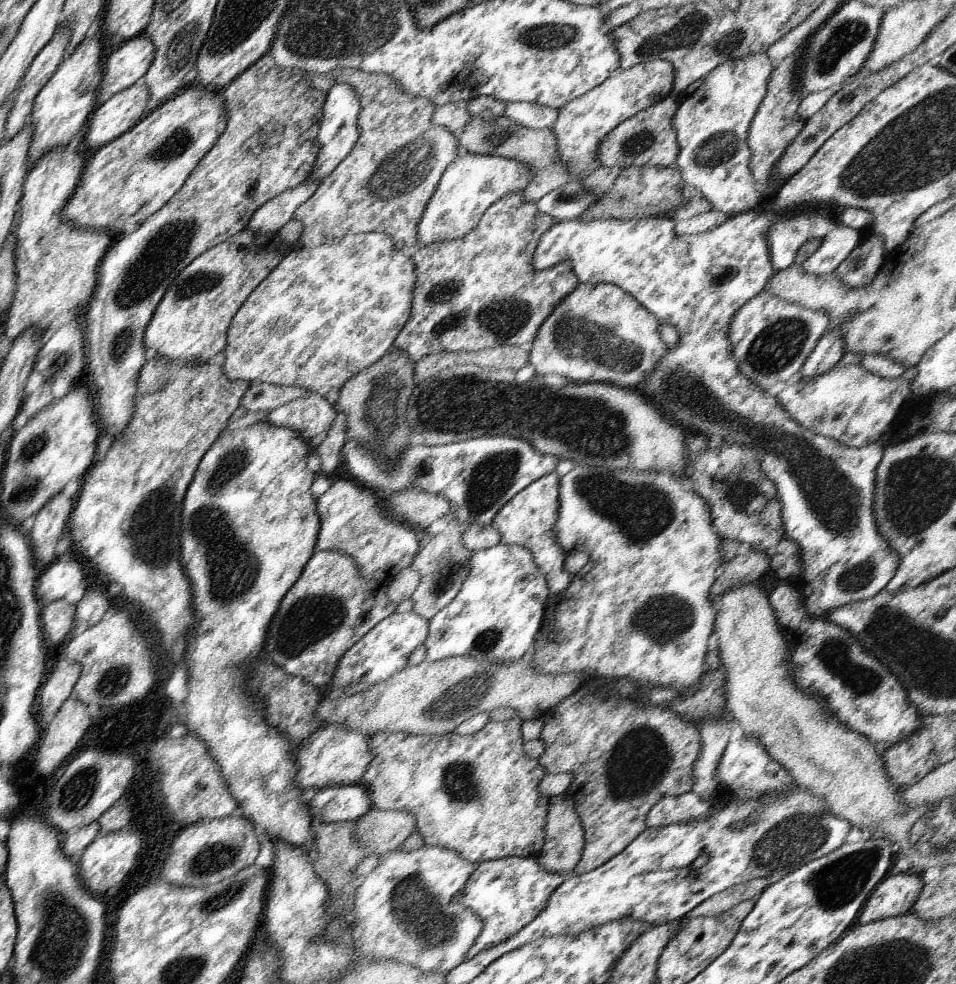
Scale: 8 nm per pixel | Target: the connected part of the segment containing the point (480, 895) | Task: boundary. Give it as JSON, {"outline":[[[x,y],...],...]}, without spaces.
{"outline":[[[507,856],[477,863],[477,868],[465,884],[461,906],[467,906],[481,920],[481,930],[473,940],[473,946],[465,952],[463,961],[471,960],[481,950],[491,948],[505,938],[511,938],[517,930],[529,924],[529,920],[543,910],[551,890],[555,890],[566,876],[549,874],[537,864],[535,857]]]}

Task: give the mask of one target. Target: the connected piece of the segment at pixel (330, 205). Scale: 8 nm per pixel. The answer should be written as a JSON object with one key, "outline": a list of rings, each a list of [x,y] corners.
{"outline":[[[335,68],[335,70],[330,70],[326,74],[329,74],[333,79],[335,84],[347,83],[353,86],[357,97],[359,98],[359,112],[357,114],[356,128],[357,128],[357,140],[354,142],[353,148],[349,151],[349,154],[345,155],[345,160],[321,182],[321,184],[314,190],[313,194],[309,198],[305,199],[293,212],[292,218],[299,221],[303,228],[299,240],[299,245],[295,248],[301,247],[303,249],[309,250],[310,247],[319,246],[320,244],[329,242],[334,239],[343,238],[345,235],[353,234],[363,234],[363,233],[383,233],[390,236],[393,241],[401,240],[404,242],[404,250],[409,254],[415,247],[415,234],[417,230],[417,222],[421,214],[423,214],[423,209],[425,204],[429,202],[429,198],[436,189],[437,183],[443,174],[447,165],[455,159],[458,155],[456,153],[458,142],[453,136],[451,131],[449,131],[445,126],[435,125],[431,122],[430,118],[434,111],[434,105],[425,100],[425,98],[419,98],[418,96],[407,96],[399,90],[397,82],[393,82],[393,78],[385,76],[385,74],[373,74],[368,72],[363,72],[360,70],[355,70],[355,68]]]}

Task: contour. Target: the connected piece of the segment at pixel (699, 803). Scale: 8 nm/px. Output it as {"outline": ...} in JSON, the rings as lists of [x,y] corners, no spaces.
{"outline":[[[695,793],[661,798],[647,812],[645,824],[649,828],[661,828],[661,826],[669,826],[669,824],[689,822],[695,818],[707,818],[712,805]]]}

